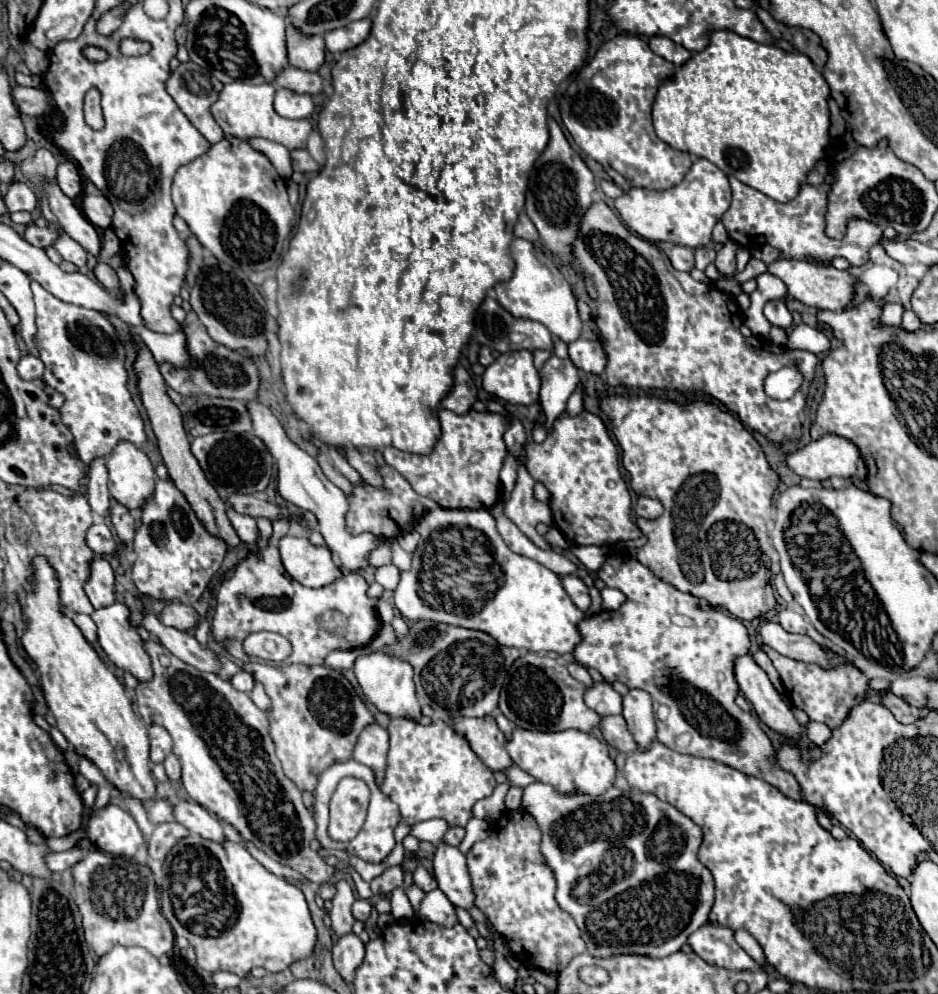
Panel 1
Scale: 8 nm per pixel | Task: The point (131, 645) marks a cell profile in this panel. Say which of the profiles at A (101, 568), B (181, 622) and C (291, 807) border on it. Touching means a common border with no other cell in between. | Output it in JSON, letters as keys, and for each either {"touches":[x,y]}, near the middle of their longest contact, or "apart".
{"A":{"touches":[105,606]},"B":"apart","C":{"touches":[150,663]}}

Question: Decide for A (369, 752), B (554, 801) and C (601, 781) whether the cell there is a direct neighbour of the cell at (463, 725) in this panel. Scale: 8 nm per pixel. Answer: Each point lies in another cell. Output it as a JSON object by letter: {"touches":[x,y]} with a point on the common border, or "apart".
{"A":"apart","B":"apart","C":{"touches":[508,752]}}

